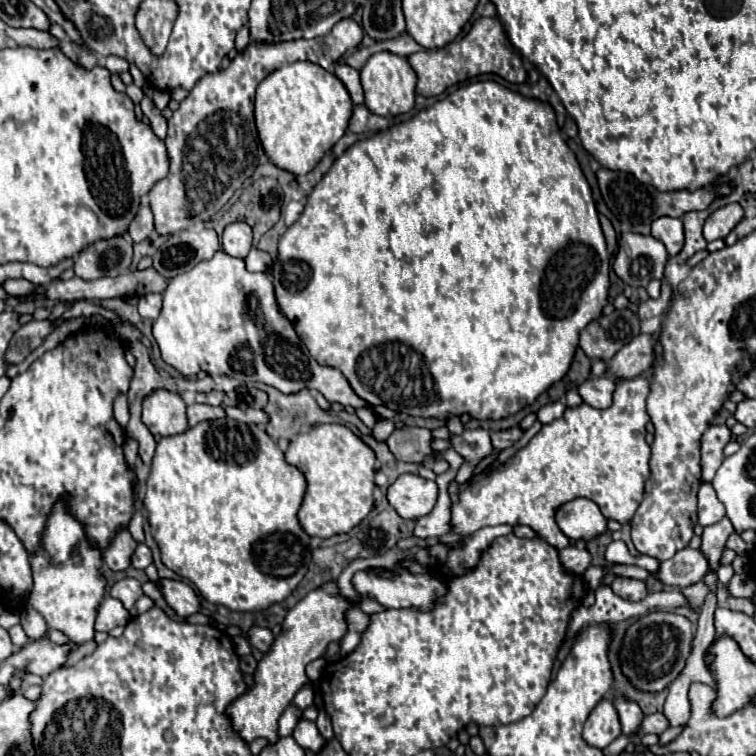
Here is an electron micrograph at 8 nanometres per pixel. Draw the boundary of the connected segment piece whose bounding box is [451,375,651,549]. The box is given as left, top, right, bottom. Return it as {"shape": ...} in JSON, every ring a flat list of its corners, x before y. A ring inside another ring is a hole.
{"shape":[[637,375,633,379,617,379,613,405,607,409,593,409,589,405,577,405,571,409,567,407,561,419,543,425,541,431,511,459,489,473,479,473,473,483,463,493,459,493,459,503,451,507,453,531,457,531,459,535,471,535,487,525,529,525,549,545,553,545,555,549,563,549,569,545,569,539,555,523,555,509,575,497,587,497,595,501,607,519,629,523,643,499,643,487,649,477,651,447,645,441,645,425,649,423,645,399,649,391,651,383,647,375]]}

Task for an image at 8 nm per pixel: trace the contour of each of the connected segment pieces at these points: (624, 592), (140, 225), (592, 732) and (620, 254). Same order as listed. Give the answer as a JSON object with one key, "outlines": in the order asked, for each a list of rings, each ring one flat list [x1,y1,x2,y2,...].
{"outlines":[[[615,577,611,583,611,589,615,595,627,601,641,601,647,595,647,587,639,579,629,579,629,577]],[[141,201,141,205,139,205,139,211,137,211,137,215,135,215,135,219,133,219,133,223,129,223,129,235,131,235,131,239,137,243,137,241,143,241,143,239,147,239,151,233,153,233,153,213,151,213,151,209,149,209,149,203,147,201]],[[609,699,599,701,583,727,585,743,595,749,605,749,619,735,621,735,621,723,613,703]],[[623,233,615,253,613,271,631,287,647,287,651,279,663,279,667,251,651,235]]]}

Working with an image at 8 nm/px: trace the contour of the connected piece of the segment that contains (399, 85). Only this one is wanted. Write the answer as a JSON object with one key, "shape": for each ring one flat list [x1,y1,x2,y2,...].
{"shape":[[375,53,369,57,369,61,365,63,365,67,361,69,361,85,365,91,365,107,375,113,385,117,389,115,401,115,407,113,413,103,415,103,415,83,417,83,417,75,411,69,411,65,407,63,405,57,393,55,393,53]]}

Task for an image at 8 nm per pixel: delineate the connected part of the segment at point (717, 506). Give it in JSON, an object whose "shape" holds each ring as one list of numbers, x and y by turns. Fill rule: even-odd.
{"shape":[[703,483,697,493,697,515,699,515,699,525,713,525,725,517,725,507,717,499,713,485]]}

